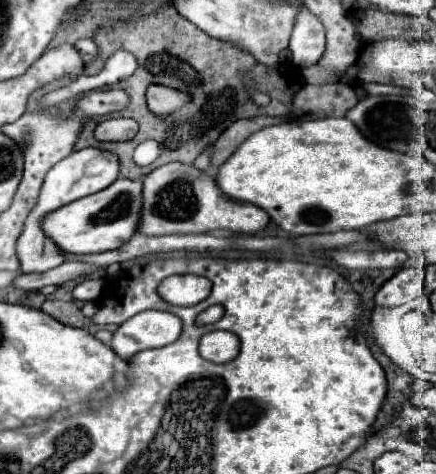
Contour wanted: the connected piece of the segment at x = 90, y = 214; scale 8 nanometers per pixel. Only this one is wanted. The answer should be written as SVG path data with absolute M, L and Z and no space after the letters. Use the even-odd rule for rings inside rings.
M117 178L109 188L75 200L51 212L43 219L43 230L49 238L55 240L65 252L71 254L97 254L107 250L117 250L127 244L137 232L141 224L141 210L143 210L143 184Z

